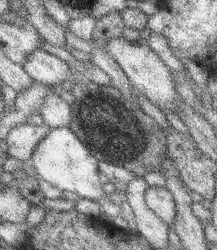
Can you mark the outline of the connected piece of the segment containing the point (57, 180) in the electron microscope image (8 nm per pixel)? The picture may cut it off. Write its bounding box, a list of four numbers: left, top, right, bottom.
[30,127,108,204]

